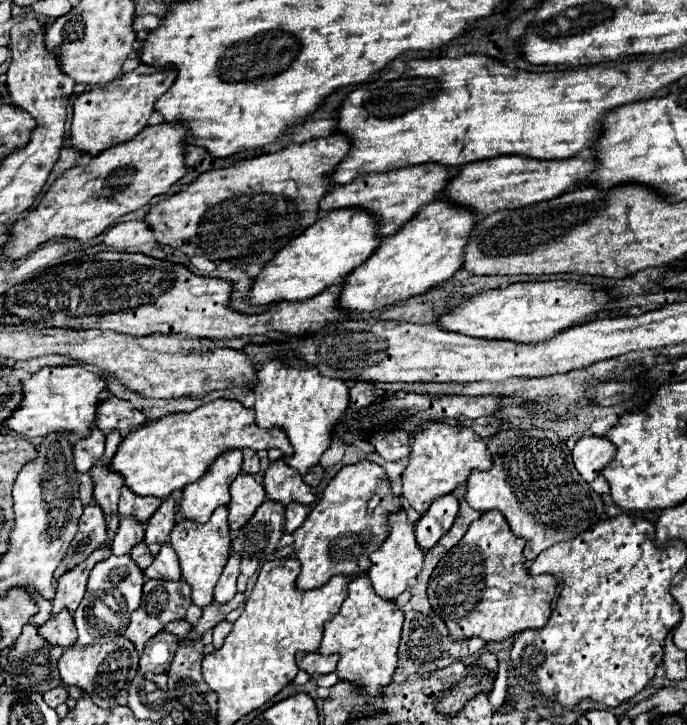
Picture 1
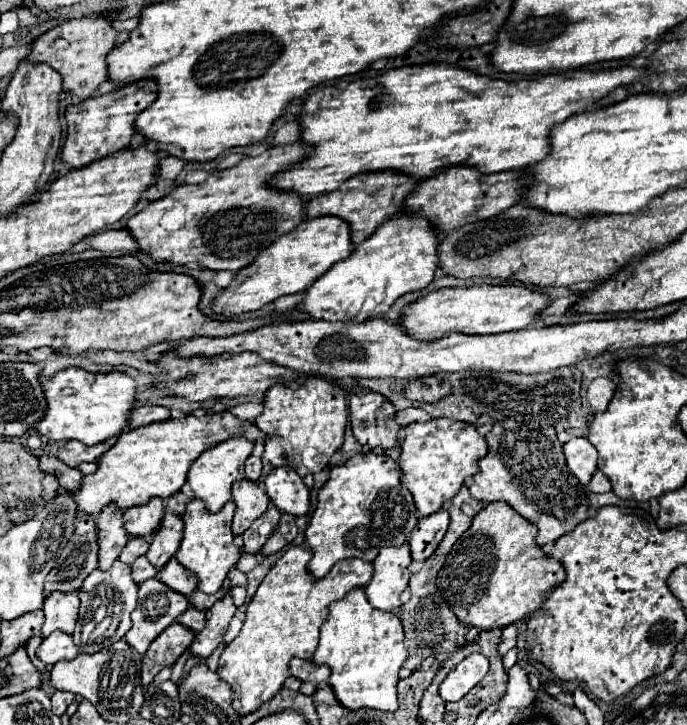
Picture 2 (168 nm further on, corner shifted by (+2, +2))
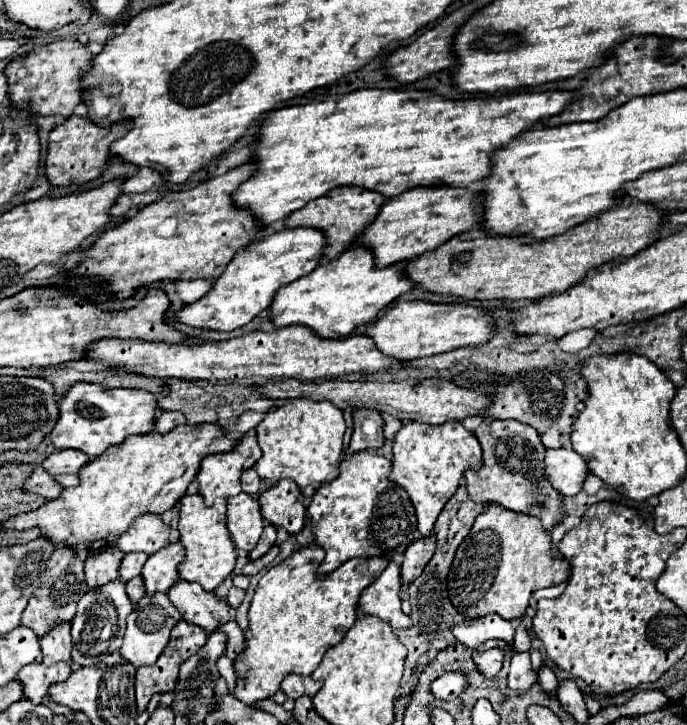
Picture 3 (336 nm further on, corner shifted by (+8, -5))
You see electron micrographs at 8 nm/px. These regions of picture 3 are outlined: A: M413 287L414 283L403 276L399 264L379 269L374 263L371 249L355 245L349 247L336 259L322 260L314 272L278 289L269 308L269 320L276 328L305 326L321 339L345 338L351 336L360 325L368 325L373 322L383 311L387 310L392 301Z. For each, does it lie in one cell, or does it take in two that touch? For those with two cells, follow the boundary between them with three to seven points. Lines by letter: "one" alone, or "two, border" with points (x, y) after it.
A: one

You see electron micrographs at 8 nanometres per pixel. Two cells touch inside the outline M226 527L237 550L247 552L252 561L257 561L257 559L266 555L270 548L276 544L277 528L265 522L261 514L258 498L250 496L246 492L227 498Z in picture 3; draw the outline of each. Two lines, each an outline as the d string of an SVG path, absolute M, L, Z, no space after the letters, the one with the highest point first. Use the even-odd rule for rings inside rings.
M246 492L227 498L226 527L237 550L249 554L258 544L265 524L258 498Z
M265 524L264 530L261 533L261 537L258 541L258 544L250 553L248 554L250 560L257 561L257 559L260 559L260 557L266 555L268 551L270 551L270 548L273 547L273 545L276 544L276 527L273 527L273 525Z

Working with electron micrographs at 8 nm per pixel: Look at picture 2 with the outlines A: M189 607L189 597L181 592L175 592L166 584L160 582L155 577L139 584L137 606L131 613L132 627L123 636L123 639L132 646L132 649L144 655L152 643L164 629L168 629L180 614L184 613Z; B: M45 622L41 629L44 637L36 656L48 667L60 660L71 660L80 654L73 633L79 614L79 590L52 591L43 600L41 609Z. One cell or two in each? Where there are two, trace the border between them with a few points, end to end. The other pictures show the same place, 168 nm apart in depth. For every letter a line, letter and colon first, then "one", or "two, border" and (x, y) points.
A: one
B: two, border (72, 635), (66, 631), (55, 629), (44, 637)

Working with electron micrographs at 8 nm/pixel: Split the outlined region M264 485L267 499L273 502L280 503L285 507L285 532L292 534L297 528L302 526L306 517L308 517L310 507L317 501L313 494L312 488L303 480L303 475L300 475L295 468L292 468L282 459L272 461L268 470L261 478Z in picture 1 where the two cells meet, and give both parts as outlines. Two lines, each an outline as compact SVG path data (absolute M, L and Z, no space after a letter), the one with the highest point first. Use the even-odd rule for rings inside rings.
M282 459L272 461L261 480L267 499L284 507L292 502L298 502L310 508L317 501L312 491L313 487L303 480L303 475Z
M298 502L285 506L285 532L292 534L297 528L300 528L305 518L308 517L309 511L309 507L298 504Z

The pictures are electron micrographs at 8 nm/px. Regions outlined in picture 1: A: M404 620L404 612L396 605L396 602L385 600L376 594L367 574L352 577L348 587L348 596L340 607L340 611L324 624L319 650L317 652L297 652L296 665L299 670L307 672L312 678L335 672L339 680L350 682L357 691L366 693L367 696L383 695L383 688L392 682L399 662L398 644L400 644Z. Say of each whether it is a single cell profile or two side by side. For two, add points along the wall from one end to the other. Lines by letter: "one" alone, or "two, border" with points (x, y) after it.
A: two, border (317, 652), (322, 654), (334, 653), (338, 657), (335, 671)

